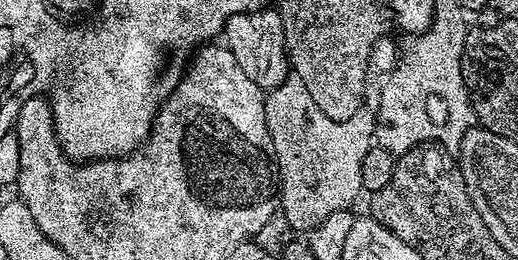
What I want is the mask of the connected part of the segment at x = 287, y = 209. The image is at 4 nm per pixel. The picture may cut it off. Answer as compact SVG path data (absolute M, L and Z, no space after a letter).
M288 75L275 89L265 97L265 119L269 123L269 131L273 135L275 160L279 162L279 184L281 186L281 217L295 229L310 231L329 217L333 212L342 209L350 210L359 193L364 192L361 179L361 167L365 163L365 155L370 151L375 135L375 113L370 108L359 110L357 119L334 121L313 103L313 95L309 95L309 87L301 83L301 79Z

